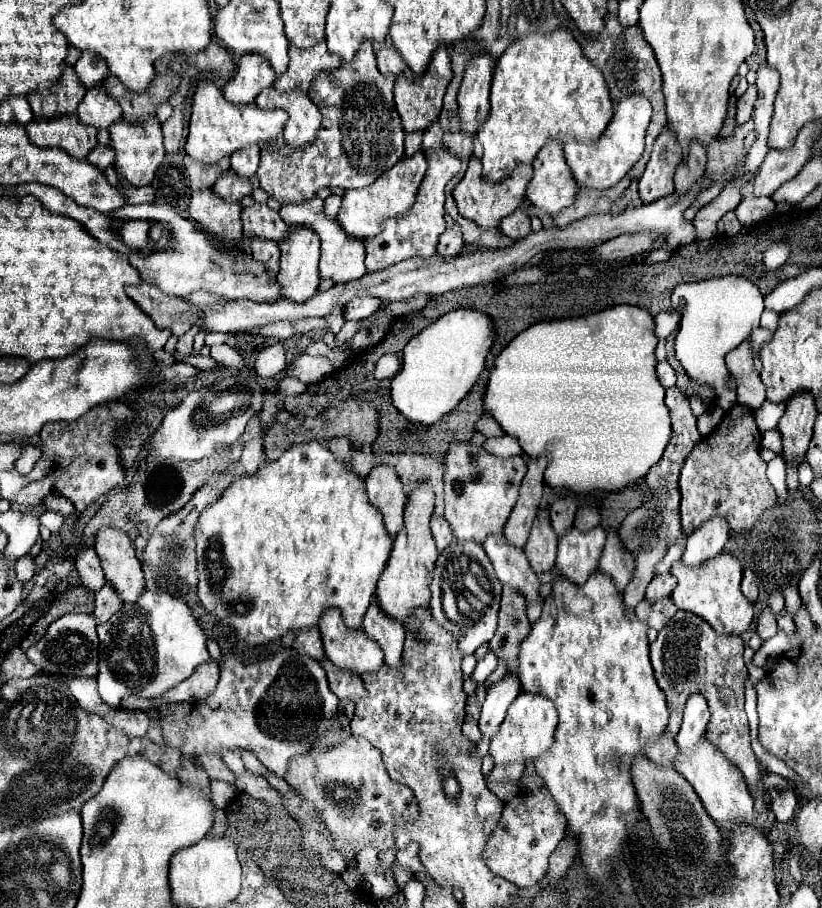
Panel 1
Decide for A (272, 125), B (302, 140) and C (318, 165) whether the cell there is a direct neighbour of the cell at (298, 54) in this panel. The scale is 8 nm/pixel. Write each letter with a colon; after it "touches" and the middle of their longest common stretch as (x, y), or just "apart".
A: apart
B: touches (289, 90)
C: touches (321, 74)

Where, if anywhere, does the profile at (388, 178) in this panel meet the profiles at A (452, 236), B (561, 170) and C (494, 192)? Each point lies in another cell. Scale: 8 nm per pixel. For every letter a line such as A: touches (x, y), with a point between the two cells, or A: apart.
A: apart
B: apart
C: apart

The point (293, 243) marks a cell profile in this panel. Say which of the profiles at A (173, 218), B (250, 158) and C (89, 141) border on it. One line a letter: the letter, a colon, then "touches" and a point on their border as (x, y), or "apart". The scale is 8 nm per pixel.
A: touches (279, 286)
B: apart
C: apart

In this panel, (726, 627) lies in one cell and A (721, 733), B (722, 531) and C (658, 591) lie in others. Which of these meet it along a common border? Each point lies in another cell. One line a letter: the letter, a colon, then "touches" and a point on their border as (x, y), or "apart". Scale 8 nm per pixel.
A: touches (708, 623)
B: touches (700, 564)
C: touches (676, 583)

